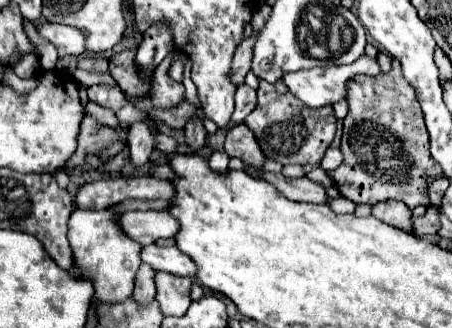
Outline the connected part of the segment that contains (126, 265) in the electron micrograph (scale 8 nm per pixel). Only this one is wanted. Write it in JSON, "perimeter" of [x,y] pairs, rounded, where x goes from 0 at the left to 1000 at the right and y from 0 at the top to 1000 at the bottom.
{"perimeter":[[[164,640],[155,671],[150,671],[150,732],[164,768],[164,793],[168,793],[168,835],[177,848],[204,854],[208,866],[208,915],[217,921],[270,921],[279,909],[292,902],[292,878],[296,878],[296,841],[301,823],[310,811],[310,762],[314,750],[292,732],[265,689],[265,652],[248,646],[248,640]]]}

